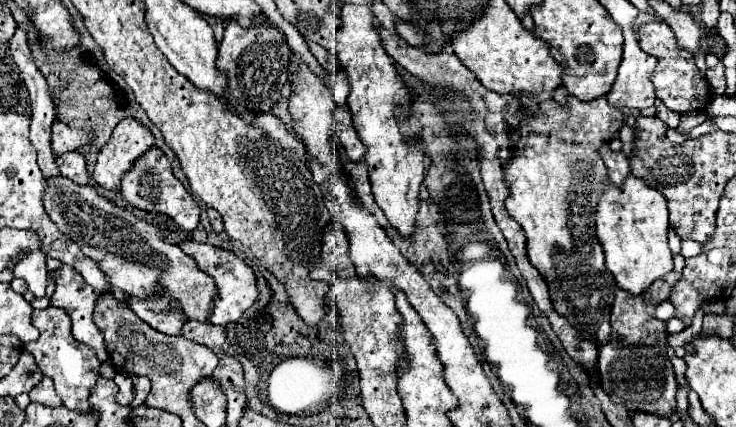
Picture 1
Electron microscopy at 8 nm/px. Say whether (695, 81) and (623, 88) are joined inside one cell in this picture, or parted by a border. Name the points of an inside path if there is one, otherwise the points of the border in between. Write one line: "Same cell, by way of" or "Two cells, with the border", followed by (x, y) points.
Two cells, with the border (636, 31), (640, 49), (657, 59), (656, 68), (652, 75), (650, 75), (650, 81), (654, 84), (657, 99)

